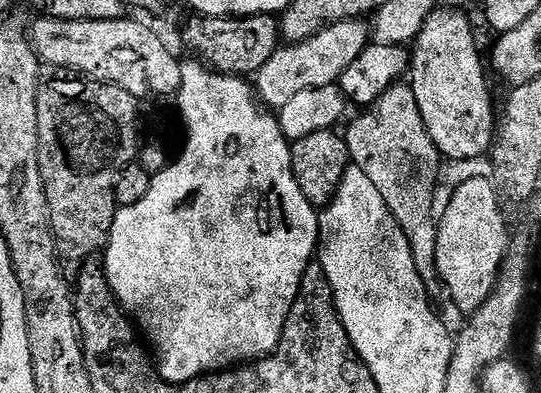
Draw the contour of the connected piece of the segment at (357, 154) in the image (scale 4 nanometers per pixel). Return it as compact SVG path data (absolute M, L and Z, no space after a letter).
M400 82L387 88L364 112L367 113L357 117L345 131L351 164L365 170L373 186L381 190L391 217L399 223L413 250L413 266L417 266L417 274L425 282L427 295L439 302L445 296L437 270L437 208L435 212L435 183L439 180L441 153L433 138L429 138L410 83Z

